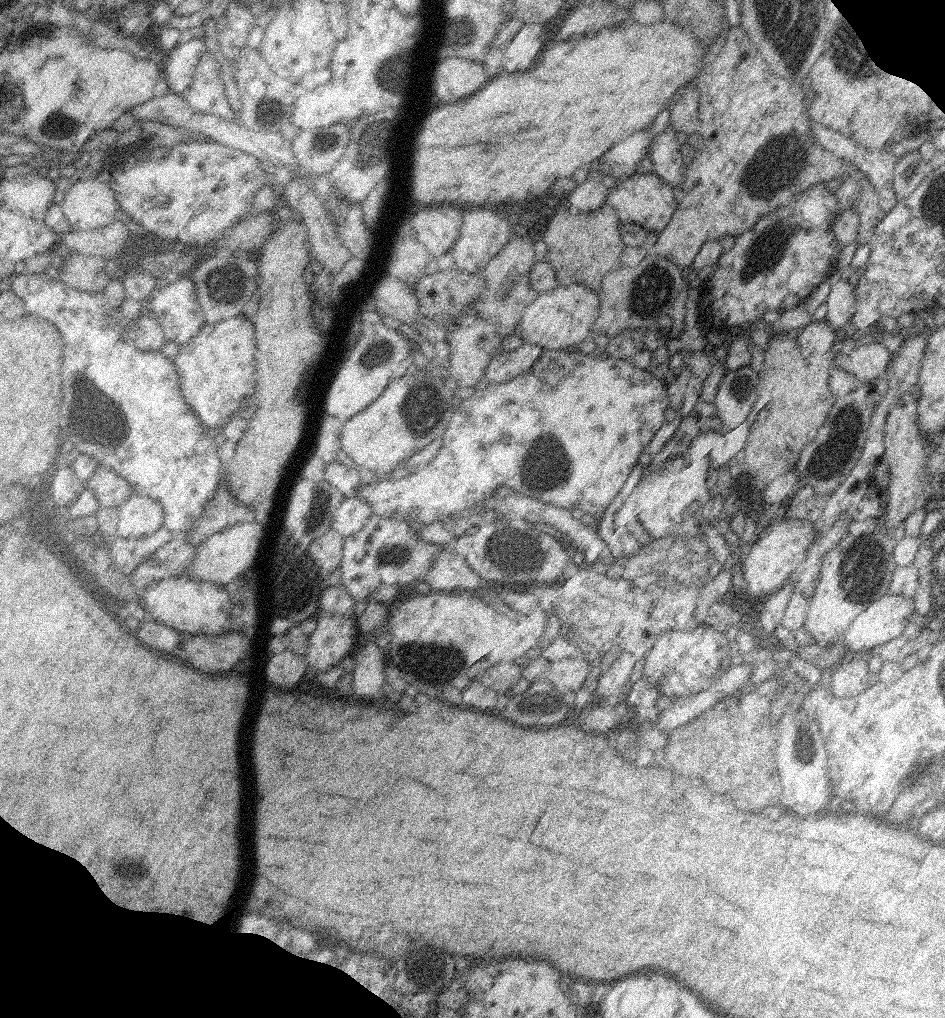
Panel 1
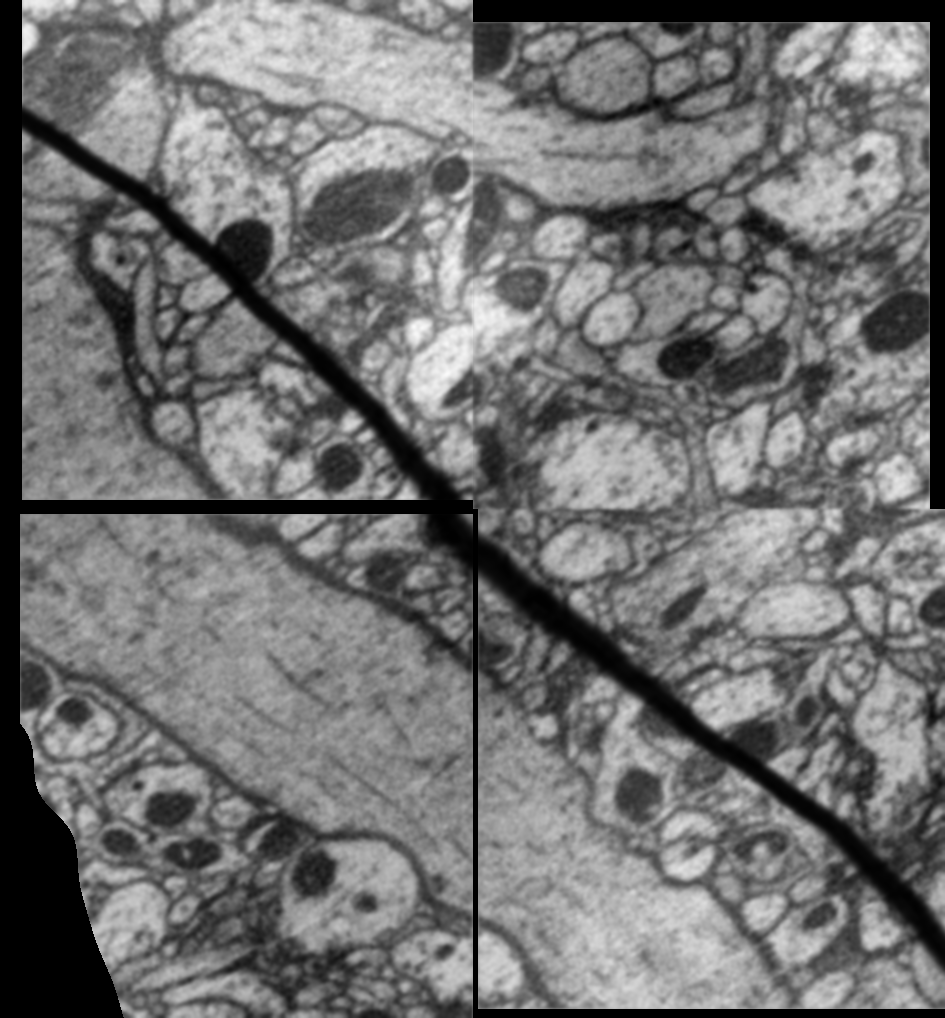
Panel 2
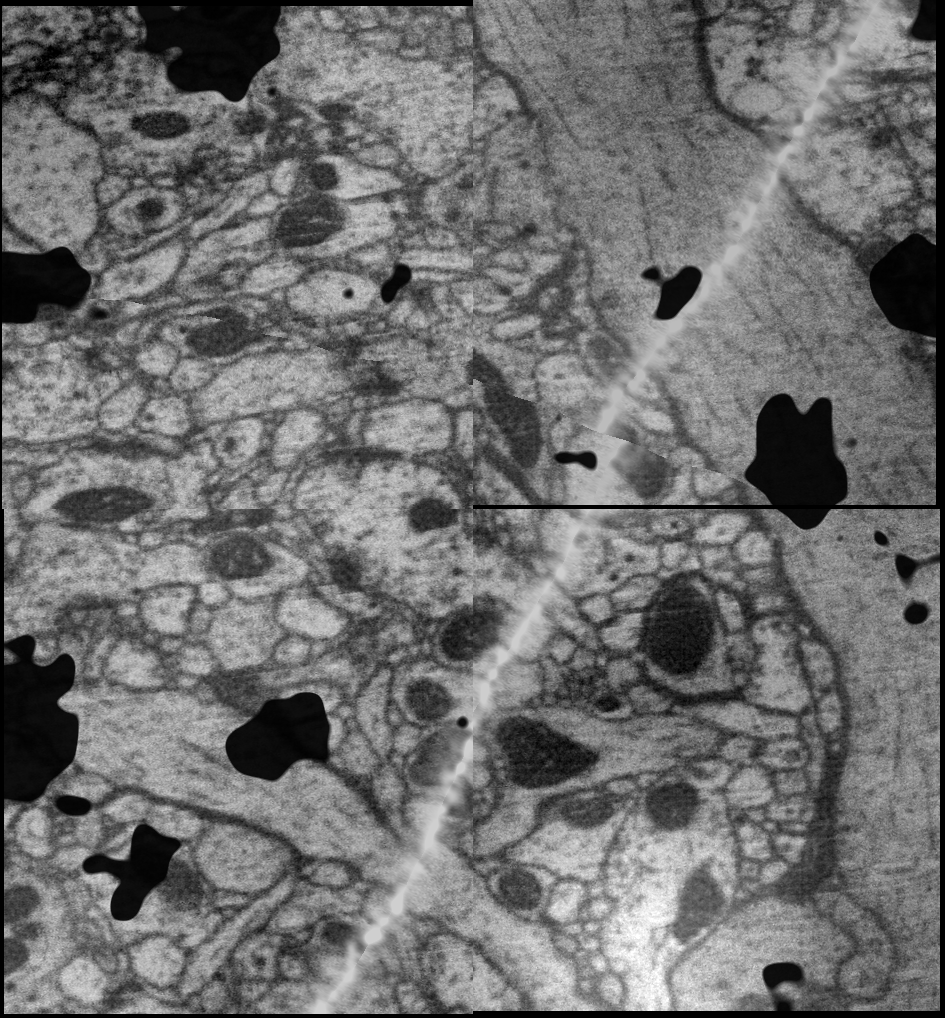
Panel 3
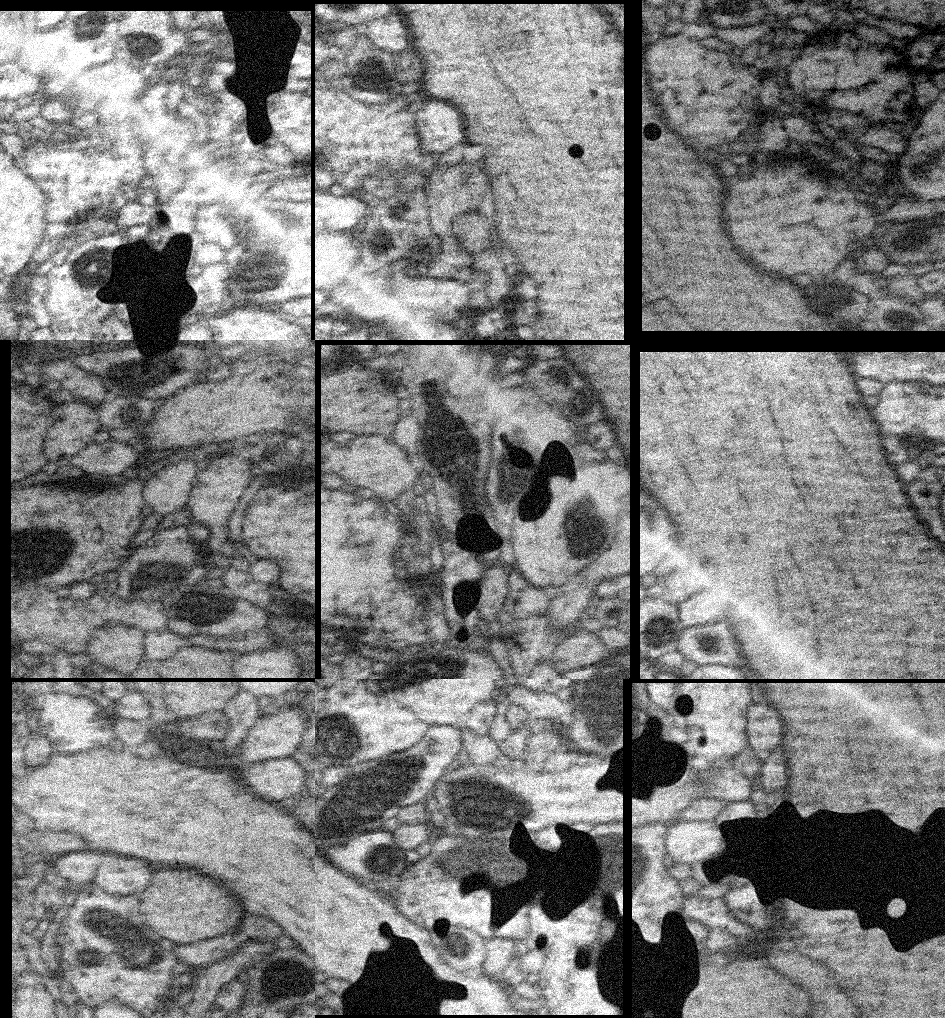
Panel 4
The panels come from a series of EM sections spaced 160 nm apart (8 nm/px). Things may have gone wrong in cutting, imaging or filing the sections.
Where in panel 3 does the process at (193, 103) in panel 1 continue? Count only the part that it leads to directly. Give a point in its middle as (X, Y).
(416, 1008)

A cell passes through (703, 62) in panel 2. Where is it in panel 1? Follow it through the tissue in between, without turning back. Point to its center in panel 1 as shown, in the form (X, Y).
(520, 53)

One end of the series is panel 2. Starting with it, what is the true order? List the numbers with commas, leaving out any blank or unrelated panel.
2, 4, 3, 1

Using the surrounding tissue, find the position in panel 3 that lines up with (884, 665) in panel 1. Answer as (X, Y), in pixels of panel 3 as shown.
(356, 146)

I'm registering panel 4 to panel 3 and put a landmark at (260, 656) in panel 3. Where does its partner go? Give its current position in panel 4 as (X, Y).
(204, 705)

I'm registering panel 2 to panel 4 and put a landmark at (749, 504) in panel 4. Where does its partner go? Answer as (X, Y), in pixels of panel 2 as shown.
(286, 633)

